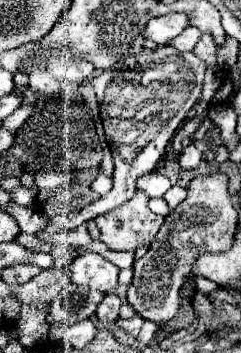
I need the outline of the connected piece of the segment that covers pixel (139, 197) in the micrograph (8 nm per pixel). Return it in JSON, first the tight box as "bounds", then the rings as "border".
{"bounds":[95,190,165,252],"border":[[[137,190],[127,204],[121,204],[119,208],[95,218],[101,240],[109,250],[135,252],[137,248],[151,244],[165,218],[153,214],[147,204],[149,196]]]}

